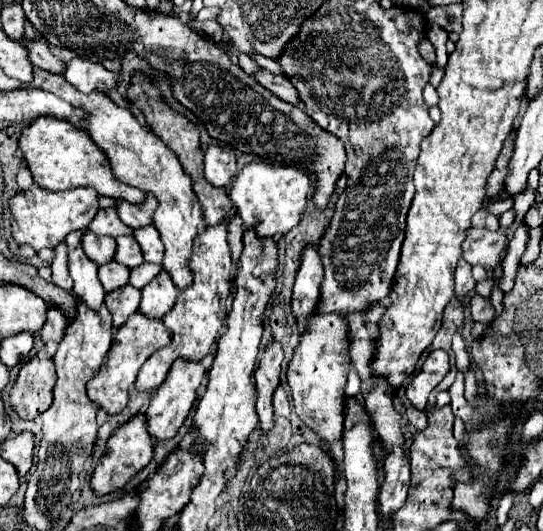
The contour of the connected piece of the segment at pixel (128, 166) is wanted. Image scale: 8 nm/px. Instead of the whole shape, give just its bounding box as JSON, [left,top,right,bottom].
[29,68,203,290]

